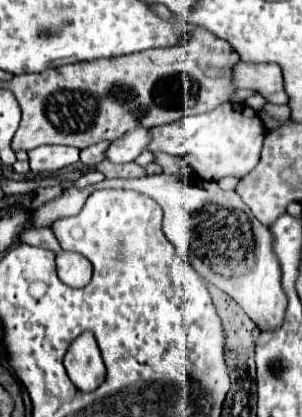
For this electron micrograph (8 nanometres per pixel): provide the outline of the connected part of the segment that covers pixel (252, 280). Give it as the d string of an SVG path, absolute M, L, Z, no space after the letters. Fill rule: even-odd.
M156 174L142 176L136 180L104 180L86 188L66 188L54 200L42 204L34 210L32 226L50 226L56 218L76 216L80 214L86 198L94 188L124 188L150 196L164 210L164 234L174 244L174 238L188 238L188 254L186 262L204 278L212 278L212 282L230 294L240 308L248 314L248 318L258 326L260 332L280 328L286 312L286 296L280 286L280 264L272 252L272 236L264 224L260 224L250 208L242 202L236 192L224 192L218 184L196 178L192 182L172 176L172 174Z

